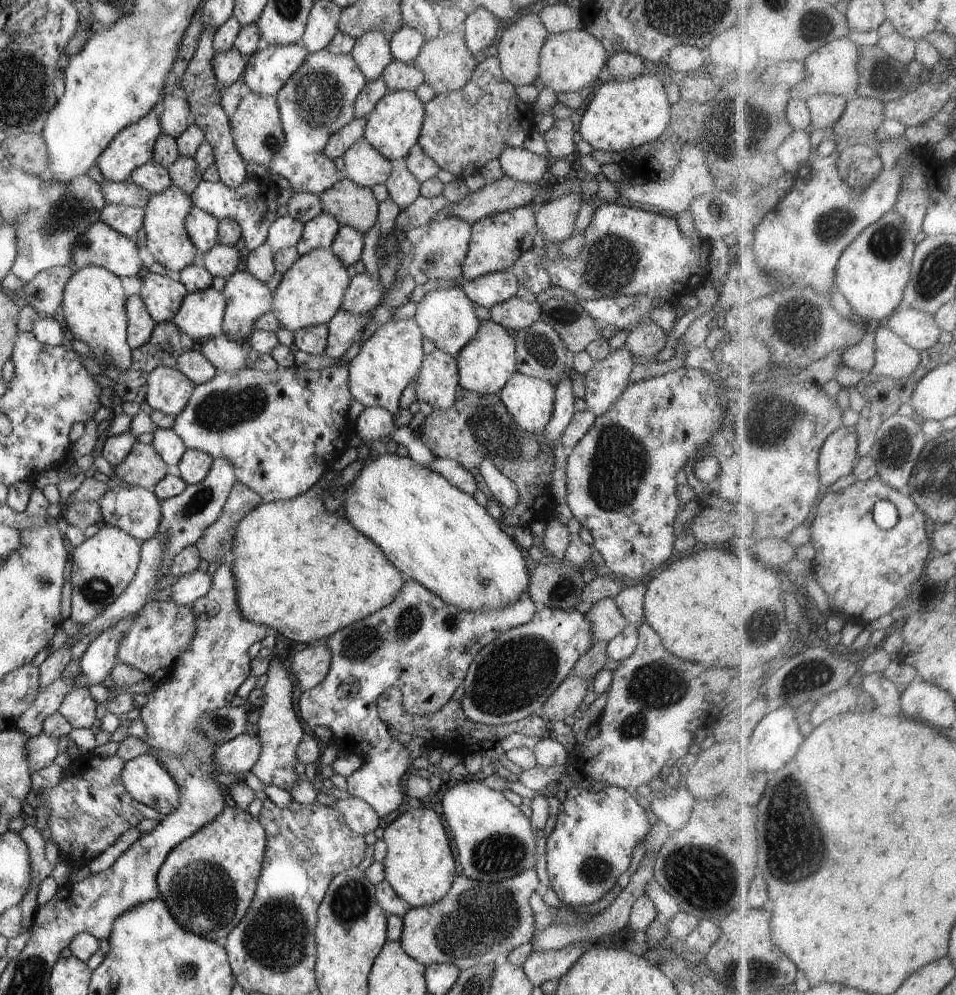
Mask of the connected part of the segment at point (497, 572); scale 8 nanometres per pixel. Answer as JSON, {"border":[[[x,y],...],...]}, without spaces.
{"border":[[[382,452],[368,464],[365,461],[362,461],[359,475],[343,489],[346,520],[382,550],[403,579],[416,580],[448,606],[466,611],[506,608],[527,591],[529,572],[518,543],[504,533],[500,522],[494,520],[472,495],[455,488],[444,476],[409,457]]]}

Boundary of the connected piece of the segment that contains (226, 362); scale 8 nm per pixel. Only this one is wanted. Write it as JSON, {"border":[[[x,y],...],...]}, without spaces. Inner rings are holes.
{"border":[[[218,334],[200,344],[202,355],[217,369],[232,373],[250,368],[248,366],[248,348],[245,344],[230,340],[226,334]]]}

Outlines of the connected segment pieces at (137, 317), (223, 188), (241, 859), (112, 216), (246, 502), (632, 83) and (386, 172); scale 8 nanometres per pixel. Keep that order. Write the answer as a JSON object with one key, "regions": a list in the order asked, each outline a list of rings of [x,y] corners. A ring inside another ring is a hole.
{"regions":[[[[138,294],[125,301],[127,317],[127,342],[130,349],[141,348],[153,334],[157,324],[146,310],[144,300]]],[[[247,179],[244,184],[238,188],[230,188],[224,182],[212,183],[201,181],[198,188],[190,194],[193,207],[200,208],[208,212],[218,221],[236,220],[241,229],[241,239],[249,251],[266,243],[267,233],[270,226],[277,220],[277,210],[280,207],[278,203],[279,187],[267,180]]],[[[228,802],[214,820],[177,844],[157,874],[160,897],[177,923],[213,941],[226,938],[254,898],[266,843],[259,819]]],[[[107,203],[100,212],[100,221],[136,242],[138,231],[143,228],[144,216],[145,208]]],[[[237,481],[224,502],[220,517],[204,530],[202,537],[195,543],[200,558],[212,567],[229,560],[238,522],[260,504],[263,504],[262,498]]],[[[650,75],[636,76],[628,81],[604,82],[586,106],[578,126],[580,136],[593,149],[602,152],[628,152],[656,141],[670,122],[670,102],[663,84]]],[[[364,137],[347,149],[342,160],[346,178],[368,188],[385,183],[393,168],[393,162],[382,156]]]]}

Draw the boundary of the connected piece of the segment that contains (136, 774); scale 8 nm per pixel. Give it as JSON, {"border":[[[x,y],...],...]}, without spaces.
{"border":[[[152,754],[126,761],[121,779],[130,797],[156,810],[163,818],[172,814],[180,802],[174,776]]]}

